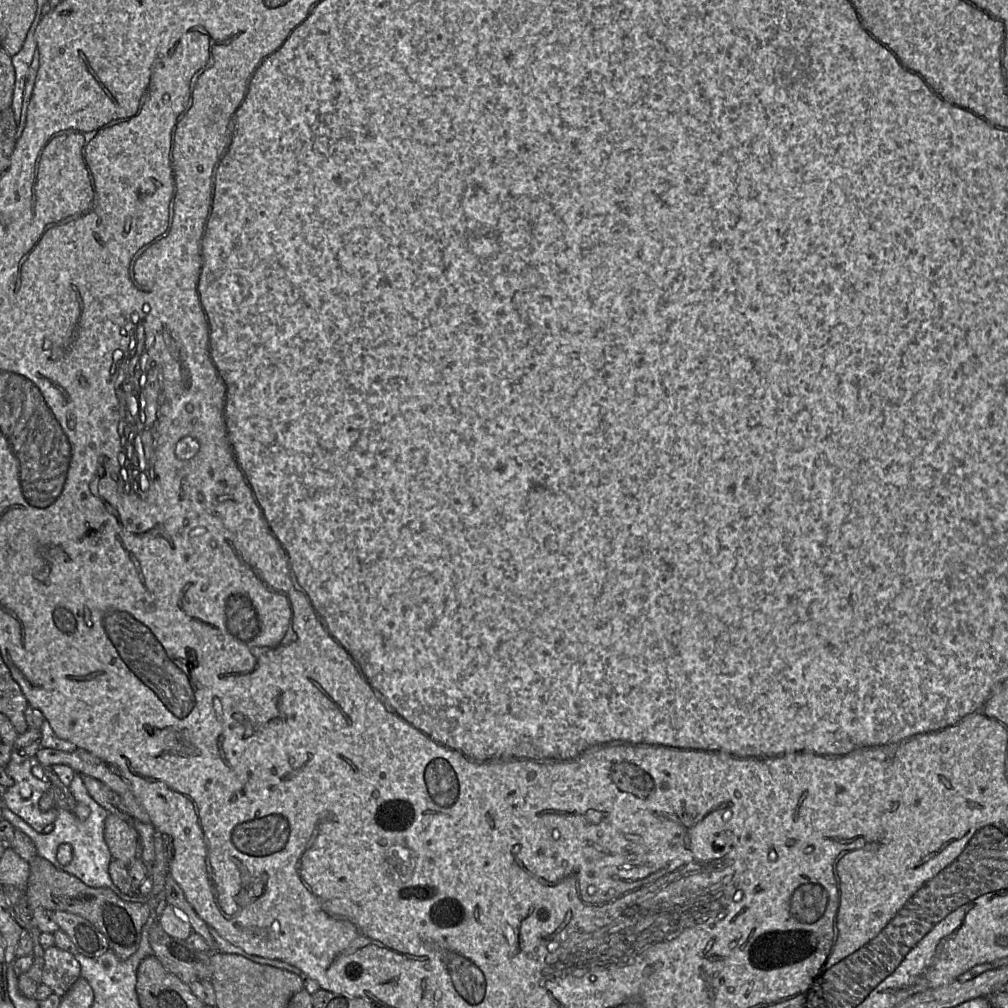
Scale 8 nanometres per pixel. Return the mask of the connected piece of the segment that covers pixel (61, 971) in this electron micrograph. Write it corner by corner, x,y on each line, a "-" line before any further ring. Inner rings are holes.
53,945
44,950
42,984
64,996
80,978
80,964
74,955

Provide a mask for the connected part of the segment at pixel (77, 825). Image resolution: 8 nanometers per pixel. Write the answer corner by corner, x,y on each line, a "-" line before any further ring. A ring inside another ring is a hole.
75,773
73,780
69,785
71,794
76,801
89,806
91,812
85,820
78,819
72,811
62,808
57,808
58,815
53,825
54,828
49,834
38,833
31,828
22,818
11,812
8,808
3,808
2,816
5,820
10,822
15,828
26,834
34,843
37,849
37,855
48,860
57,869
65,871
86,885
93,888
110,888
119,898
127,902
144,902
145,897
139,894
127,895
121,892
112,882
109,875
109,864
112,861
110,850
104,840
104,822
109,814
108,811
98,804
93,797
88,793
88,790
83,782
82,776
-
67,843
72,846
73,858
67,865
62,865
57,860
57,849
63,844

